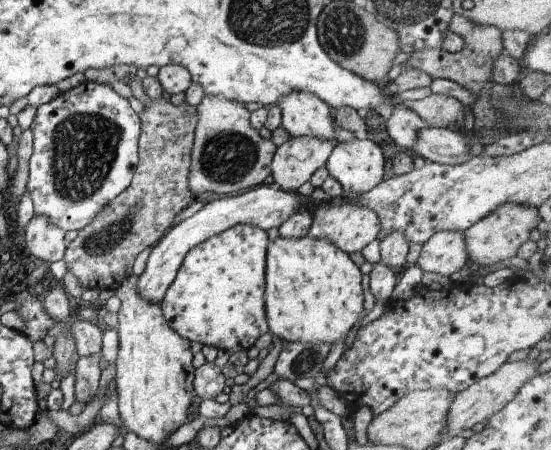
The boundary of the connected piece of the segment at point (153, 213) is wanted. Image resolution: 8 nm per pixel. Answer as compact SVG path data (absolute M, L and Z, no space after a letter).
M138 85L134 88L134 95L144 104L144 111L140 112L141 133L138 146L138 164L131 178L128 188L111 200L98 212L98 216L88 226L78 231L65 251L64 262L68 270L78 278L84 288L117 289L124 278L132 275L134 260L142 250L154 246L173 226L178 214L192 201L194 194L189 188L191 151L198 122L197 107L184 102L178 106L165 98L150 100L145 91Z

